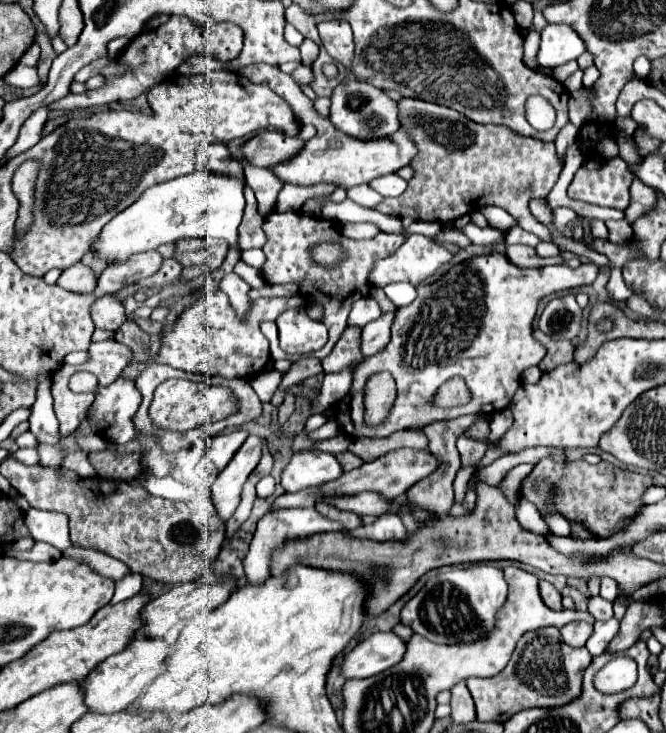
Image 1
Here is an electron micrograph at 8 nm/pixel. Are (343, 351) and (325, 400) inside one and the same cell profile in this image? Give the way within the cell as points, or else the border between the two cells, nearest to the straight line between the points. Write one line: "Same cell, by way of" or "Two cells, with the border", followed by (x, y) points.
Two cells, with the border (326, 374), (342, 372), (344, 369), (349, 368), (350, 365), (353, 365), (355, 362), (359, 362)

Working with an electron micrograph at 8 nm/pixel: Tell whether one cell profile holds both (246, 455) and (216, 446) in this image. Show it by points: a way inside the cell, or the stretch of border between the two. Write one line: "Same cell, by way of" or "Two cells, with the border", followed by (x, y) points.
Two cells, with the border (219, 472), (226, 468), (226, 465), (232, 460), (236, 451), (244, 444), (244, 441), (246, 441), (250, 434)

